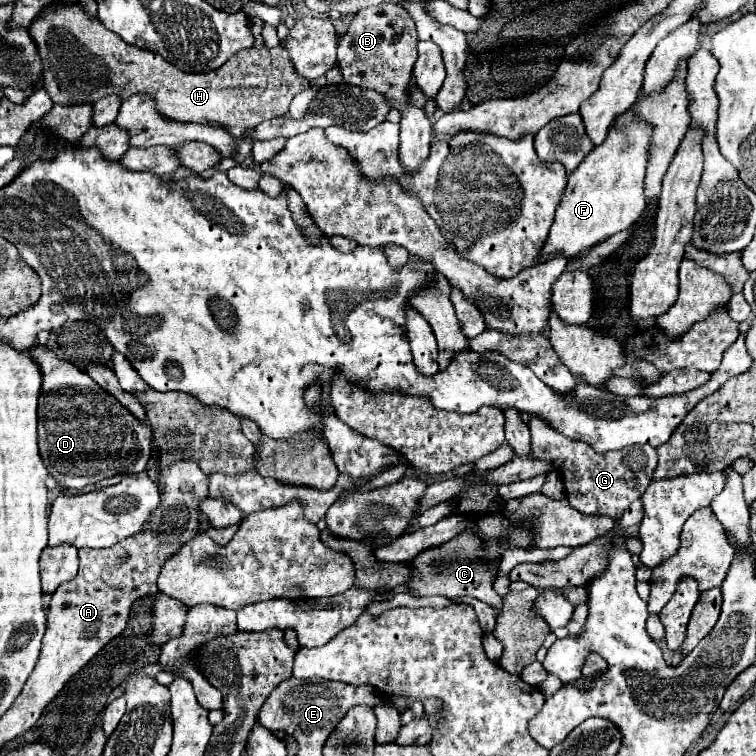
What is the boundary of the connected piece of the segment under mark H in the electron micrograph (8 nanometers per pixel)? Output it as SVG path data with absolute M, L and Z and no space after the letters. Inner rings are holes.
M64 5L64 9L52 9L44 21L32 21L30 35L36 41L44 73L42 79L46 79L46 91L54 103L60 105L84 105L94 103L100 97L106 97L110 93L116 93L122 101L142 93L148 95L162 117L178 123L200 123L200 125L212 125L226 129L232 137L240 137L244 129L256 127L258 123L266 121L268 115L278 115L278 111L288 111L288 105L292 97L308 87L308 81L304 77L296 77L292 73L292 63L288 61L288 51L280 47L262 47L262 49L242 49L240 53L234 53L220 69L214 69L212 73L184 73L176 69L172 63L164 61L158 53L148 53L146 49L138 49L128 45L122 37L116 33L104 29L100 21L92 21L80 5Z

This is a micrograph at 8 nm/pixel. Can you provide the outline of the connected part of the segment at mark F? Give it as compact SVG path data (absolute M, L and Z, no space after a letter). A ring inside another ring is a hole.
M632 111L618 117L618 123L610 129L606 141L598 145L584 159L584 163L580 163L580 169L576 169L576 173L568 177L568 185L556 209L550 235L540 251L540 257L536 259L542 259L546 255L574 259L638 221L646 207L644 173L648 159L648 141L650 125L638 121Z

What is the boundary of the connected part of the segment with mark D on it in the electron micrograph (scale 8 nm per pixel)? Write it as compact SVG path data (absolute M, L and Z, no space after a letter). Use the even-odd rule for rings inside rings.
M44 345L34 347L32 355L44 373L38 407L38 445L48 473L68 489L82 489L114 475L144 473L152 439L148 423L136 421L112 395L92 389L94 381L84 371L58 359Z

